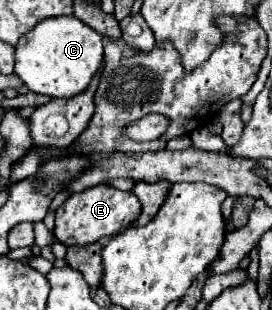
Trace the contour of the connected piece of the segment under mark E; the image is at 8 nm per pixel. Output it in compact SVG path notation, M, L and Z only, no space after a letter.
M93 186L71 194L55 212L55 236L65 246L89 246L101 238L109 238L133 224L141 214L141 202L133 192L121 192L113 186Z

